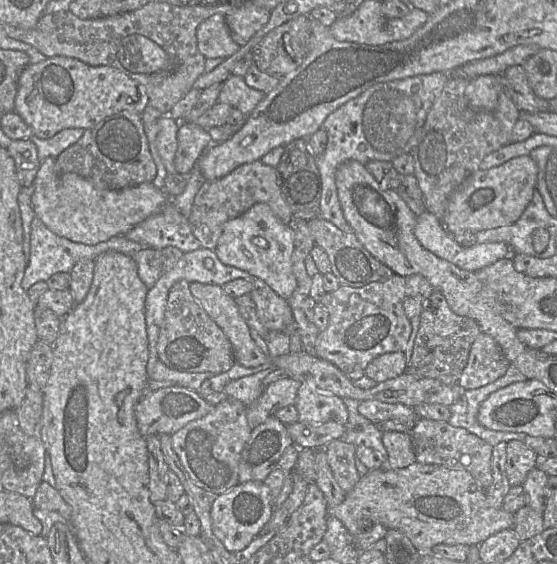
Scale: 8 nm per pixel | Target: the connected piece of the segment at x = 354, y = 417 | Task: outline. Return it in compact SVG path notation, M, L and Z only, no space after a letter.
M344 398L343 402L347 407L349 417L346 432L338 440L351 443L356 447L364 445L378 451L382 455L383 467L385 467L388 453L382 441L383 431L378 425L359 413L359 400Z

